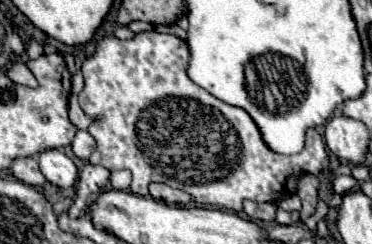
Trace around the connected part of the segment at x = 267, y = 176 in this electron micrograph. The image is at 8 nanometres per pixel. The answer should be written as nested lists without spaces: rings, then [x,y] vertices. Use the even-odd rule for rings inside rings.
[[[142,31],[126,41],[102,37],[96,43],[94,55],[82,65],[84,89],[78,95],[80,107],[94,119],[88,129],[88,133],[96,139],[96,149],[88,159],[92,165],[102,165],[110,171],[130,169],[130,191],[134,195],[146,197],[150,183],[166,183],[174,189],[190,193],[200,205],[214,205],[236,213],[242,213],[244,199],[252,199],[256,203],[282,201],[284,197],[296,193],[300,175],[320,173],[326,169],[328,153],[324,139],[316,129],[308,129],[306,147],[298,155],[278,155],[270,151],[244,109],[222,103],[186,75],[188,59],[190,51],[182,39],[158,31]]]

